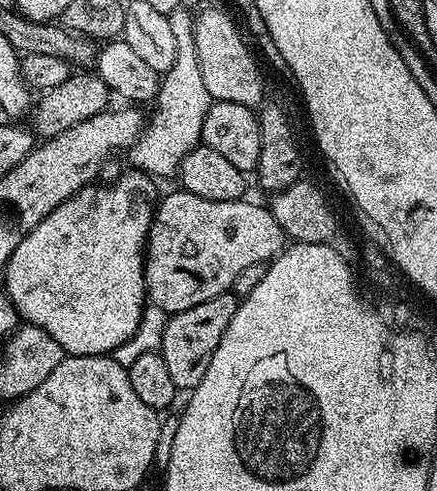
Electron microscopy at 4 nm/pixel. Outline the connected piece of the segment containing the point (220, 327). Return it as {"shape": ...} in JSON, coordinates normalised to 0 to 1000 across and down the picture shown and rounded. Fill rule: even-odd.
{"shape":[[[522,591],[501,605],[483,605],[483,613],[465,613],[465,621],[437,621],[437,629],[419,629],[380,648],[387,652],[368,674],[364,719],[373,735],[382,735],[391,776],[400,776],[407,792],[439,792],[465,776],[478,731],[492,719],[510,678],[519,678],[519,662],[529,662],[529,646],[538,646],[545,615],[545,603]]]}

